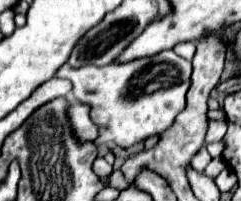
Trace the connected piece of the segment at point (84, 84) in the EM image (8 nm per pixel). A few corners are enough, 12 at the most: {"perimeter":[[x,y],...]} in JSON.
{"perimeter":[[173,50],[71,68],[95,146],[159,136],[185,108],[191,62]]}

